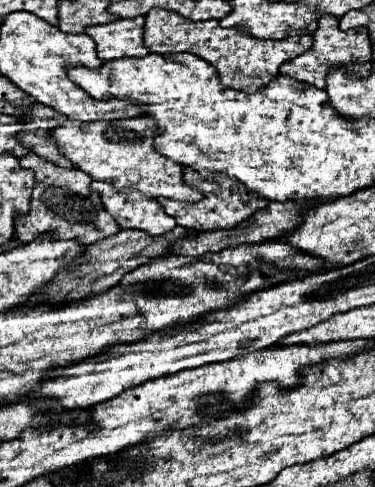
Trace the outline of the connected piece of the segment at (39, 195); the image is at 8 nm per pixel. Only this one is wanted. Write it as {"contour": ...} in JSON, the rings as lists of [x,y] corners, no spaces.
{"contour":[[[48,163],[46,175],[38,171],[36,165],[32,165],[30,169],[36,171],[30,211],[16,217],[16,237],[22,243],[32,243],[38,237],[52,235],[52,239],[76,239],[84,245],[92,245],[120,231],[114,217],[104,209],[100,195],[90,191],[90,183],[94,181],[90,175],[80,169],[64,169],[54,163]]]}

